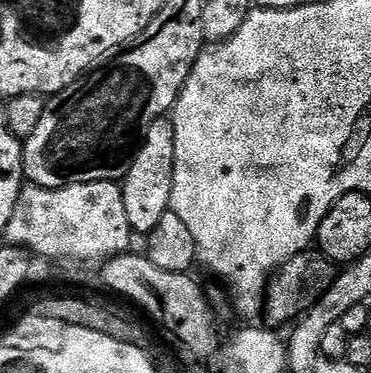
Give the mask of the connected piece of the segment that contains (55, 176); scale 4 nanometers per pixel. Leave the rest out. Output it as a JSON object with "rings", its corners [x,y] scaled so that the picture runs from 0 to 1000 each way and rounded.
{"rings":[[[491,46],[482,56],[458,56],[418,99],[402,99],[380,113],[385,121],[375,131],[353,142],[332,139],[332,153],[288,190],[286,209],[245,249],[226,252],[202,282],[178,282],[159,303],[124,316],[84,357],[81,370],[67,370],[59,450],[78,493],[84,485],[121,512],[175,512],[194,496],[272,485],[326,491],[340,483],[361,413],[404,349],[407,330],[445,316],[466,295],[512,206],[512,188],[550,139],[544,62],[534,51],[509,56]]]}

